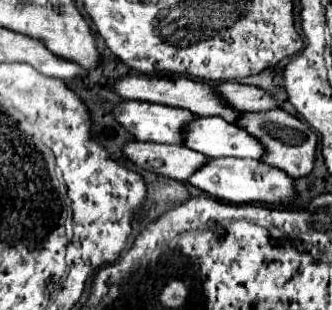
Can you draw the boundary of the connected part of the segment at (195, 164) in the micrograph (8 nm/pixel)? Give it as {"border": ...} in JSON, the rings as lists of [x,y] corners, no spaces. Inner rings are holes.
{"border":[[[130,142],[124,146],[122,152],[140,168],[154,170],[156,174],[164,174],[176,180],[188,180],[210,162],[210,158],[206,158],[204,154],[174,144]]]}

